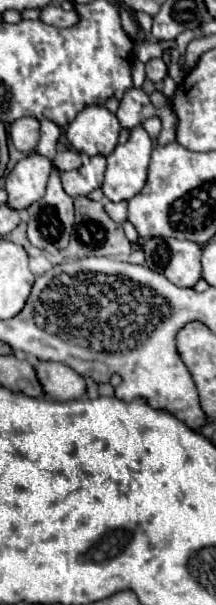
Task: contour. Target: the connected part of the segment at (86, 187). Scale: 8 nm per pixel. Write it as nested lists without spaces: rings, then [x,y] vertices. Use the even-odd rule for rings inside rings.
[[[81,153],[83,164],[77,170],[71,172],[61,172],[61,184],[69,196],[77,194],[89,194],[101,186],[107,166],[106,157],[97,155],[89,157]]]

